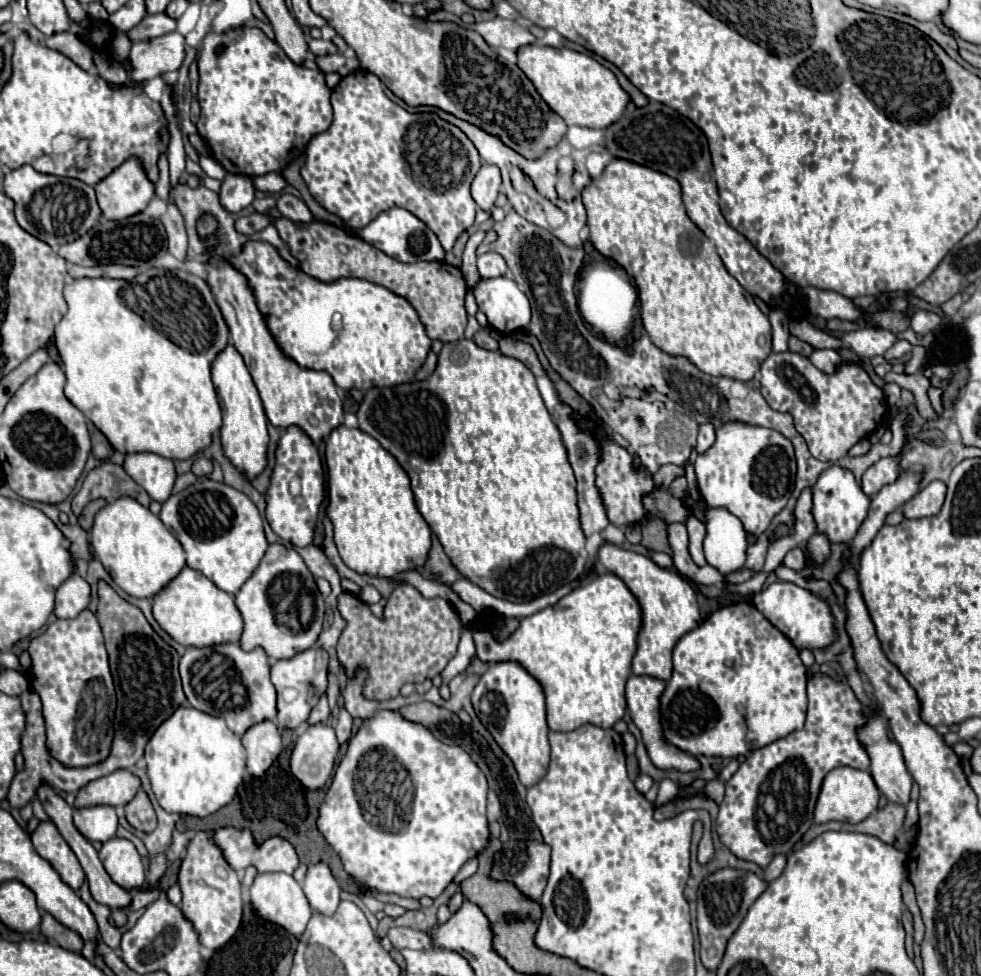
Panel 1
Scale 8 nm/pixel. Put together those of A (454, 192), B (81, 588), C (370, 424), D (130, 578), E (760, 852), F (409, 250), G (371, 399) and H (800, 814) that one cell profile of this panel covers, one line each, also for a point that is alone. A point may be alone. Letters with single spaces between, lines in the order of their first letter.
A
B
C G
D
E H
F

